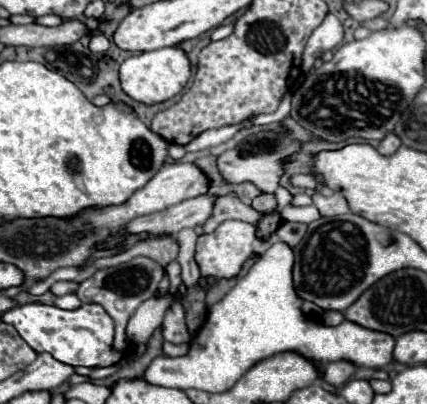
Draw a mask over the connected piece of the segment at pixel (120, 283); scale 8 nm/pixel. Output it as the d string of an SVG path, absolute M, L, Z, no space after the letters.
M135 257L127 263L127 267L103 269L103 271L97 271L93 277L85 279L83 283L79 283L77 297L81 299L81 303L97 303L111 315L111 319L115 323L115 337L113 337L113 349L115 351L125 351L127 349L125 323L129 321L129 315L133 315L133 311L145 299L149 299L149 295L153 295L153 291L157 291L163 275L165 275L165 271L159 263L155 263L147 257Z

